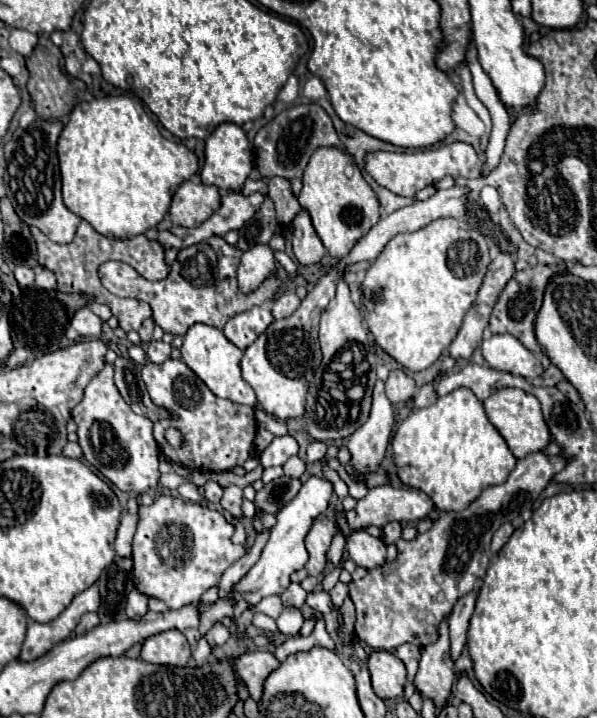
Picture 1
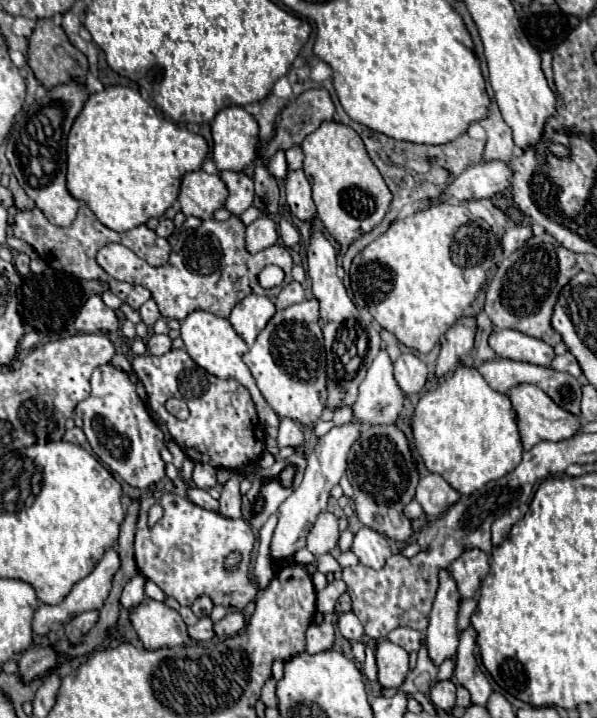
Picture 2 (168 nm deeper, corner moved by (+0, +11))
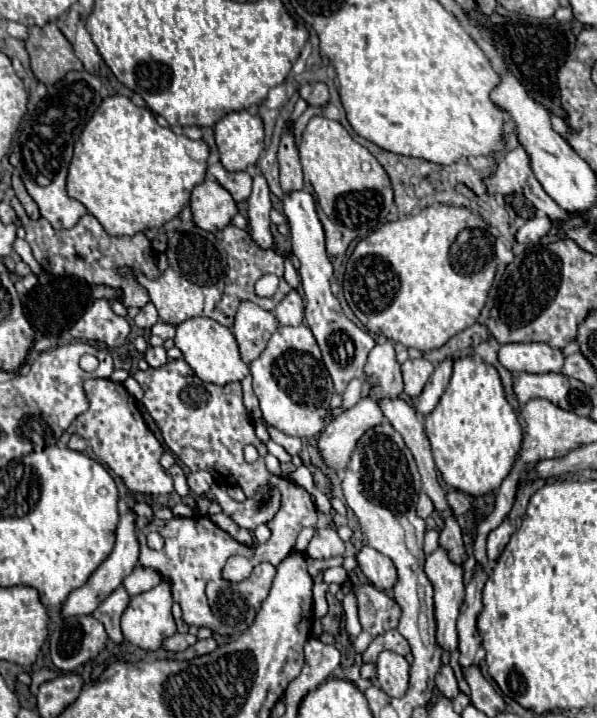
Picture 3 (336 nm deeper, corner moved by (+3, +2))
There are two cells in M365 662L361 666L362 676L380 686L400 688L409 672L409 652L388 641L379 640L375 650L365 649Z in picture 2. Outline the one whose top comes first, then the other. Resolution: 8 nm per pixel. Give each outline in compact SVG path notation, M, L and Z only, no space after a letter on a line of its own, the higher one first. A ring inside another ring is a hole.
M387 638L379 640L374 652L378 670L377 683L385 689L400 688L410 670L409 652Z
M367 646L365 656L365 662L361 666L362 676L365 676L369 681L378 682L378 670L374 650Z

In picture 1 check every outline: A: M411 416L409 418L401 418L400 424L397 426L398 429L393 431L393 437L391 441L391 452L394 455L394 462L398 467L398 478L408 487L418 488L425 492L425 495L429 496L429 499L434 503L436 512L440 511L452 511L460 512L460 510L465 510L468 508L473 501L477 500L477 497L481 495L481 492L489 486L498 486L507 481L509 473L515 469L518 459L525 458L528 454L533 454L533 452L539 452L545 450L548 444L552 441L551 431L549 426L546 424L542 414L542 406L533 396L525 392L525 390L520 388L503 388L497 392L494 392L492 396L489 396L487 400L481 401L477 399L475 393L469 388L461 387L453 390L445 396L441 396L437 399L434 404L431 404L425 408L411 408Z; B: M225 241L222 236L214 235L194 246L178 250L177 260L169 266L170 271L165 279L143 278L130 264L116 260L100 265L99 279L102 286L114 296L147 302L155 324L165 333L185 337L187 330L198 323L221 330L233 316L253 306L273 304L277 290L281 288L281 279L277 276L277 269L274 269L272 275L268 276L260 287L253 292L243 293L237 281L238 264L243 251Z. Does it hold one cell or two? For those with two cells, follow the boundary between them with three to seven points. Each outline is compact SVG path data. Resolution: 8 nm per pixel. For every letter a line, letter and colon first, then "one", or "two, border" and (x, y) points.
A: two, border (483, 401), (482, 406), (490, 423), (498, 431), (517, 459)
B: one

